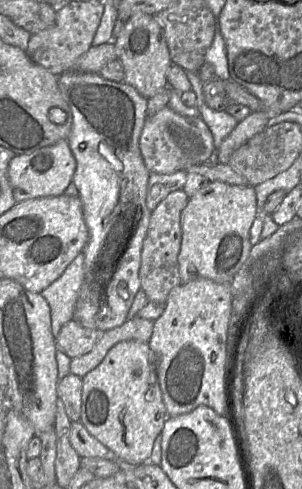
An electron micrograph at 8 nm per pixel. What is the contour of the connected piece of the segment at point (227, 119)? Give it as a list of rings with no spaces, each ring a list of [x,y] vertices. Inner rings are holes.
[[[189,72],[186,76],[192,85],[192,90],[196,94],[195,108],[209,127],[217,150],[223,140],[234,130],[238,122],[226,110],[213,110],[206,104],[203,92],[203,81],[200,79],[198,73]]]

